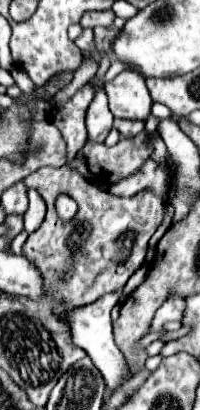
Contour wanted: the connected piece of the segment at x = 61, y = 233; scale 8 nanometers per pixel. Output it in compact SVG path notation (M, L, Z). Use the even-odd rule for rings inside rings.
M68 164L60 168L44 166L32 172L24 184L34 188L47 206L42 226L32 232L24 244L24 256L42 270L46 292L54 296L51 297L53 302L63 301L67 312L123 288L144 264L148 240L164 216L164 198L158 198L152 192L118 198L88 182ZM58 194L70 194L78 202L78 214L74 220L62 222L56 216L54 200Z

